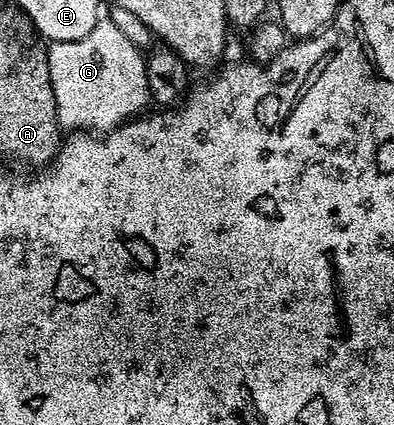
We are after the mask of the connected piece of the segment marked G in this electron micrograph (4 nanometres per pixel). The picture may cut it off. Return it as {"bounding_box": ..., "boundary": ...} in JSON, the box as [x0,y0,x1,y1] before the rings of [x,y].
{"bounding_box":[46,20,151,132],"boundary":[[[100,20],[84,40],[51,42],[46,51],[56,96],[58,125],[66,132],[109,132],[141,115],[151,101],[146,58],[109,20]]]}

